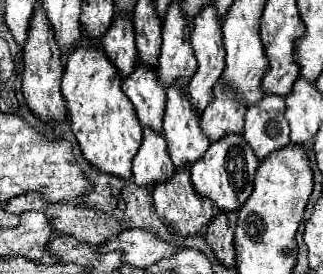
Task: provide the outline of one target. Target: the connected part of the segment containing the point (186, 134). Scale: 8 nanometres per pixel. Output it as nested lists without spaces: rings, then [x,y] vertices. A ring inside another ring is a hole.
[[[175,82],[167,88],[167,108],[163,118],[163,134],[169,144],[173,164],[193,164],[203,156],[209,146],[209,138],[199,126],[201,114],[191,106],[189,94]]]

